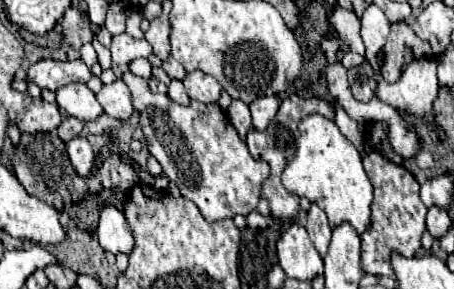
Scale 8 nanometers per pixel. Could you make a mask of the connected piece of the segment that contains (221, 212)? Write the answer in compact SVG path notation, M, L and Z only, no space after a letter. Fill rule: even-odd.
M125 71L121 81L133 95L149 153L161 163L169 181L177 183L181 195L199 207L205 219L217 221L237 213L249 215L257 207L261 185L269 177L269 165L249 155L247 145L239 139L235 127L217 103L205 105L191 101L189 107L183 107L167 95L151 93L147 85L149 79L137 77L131 71Z

